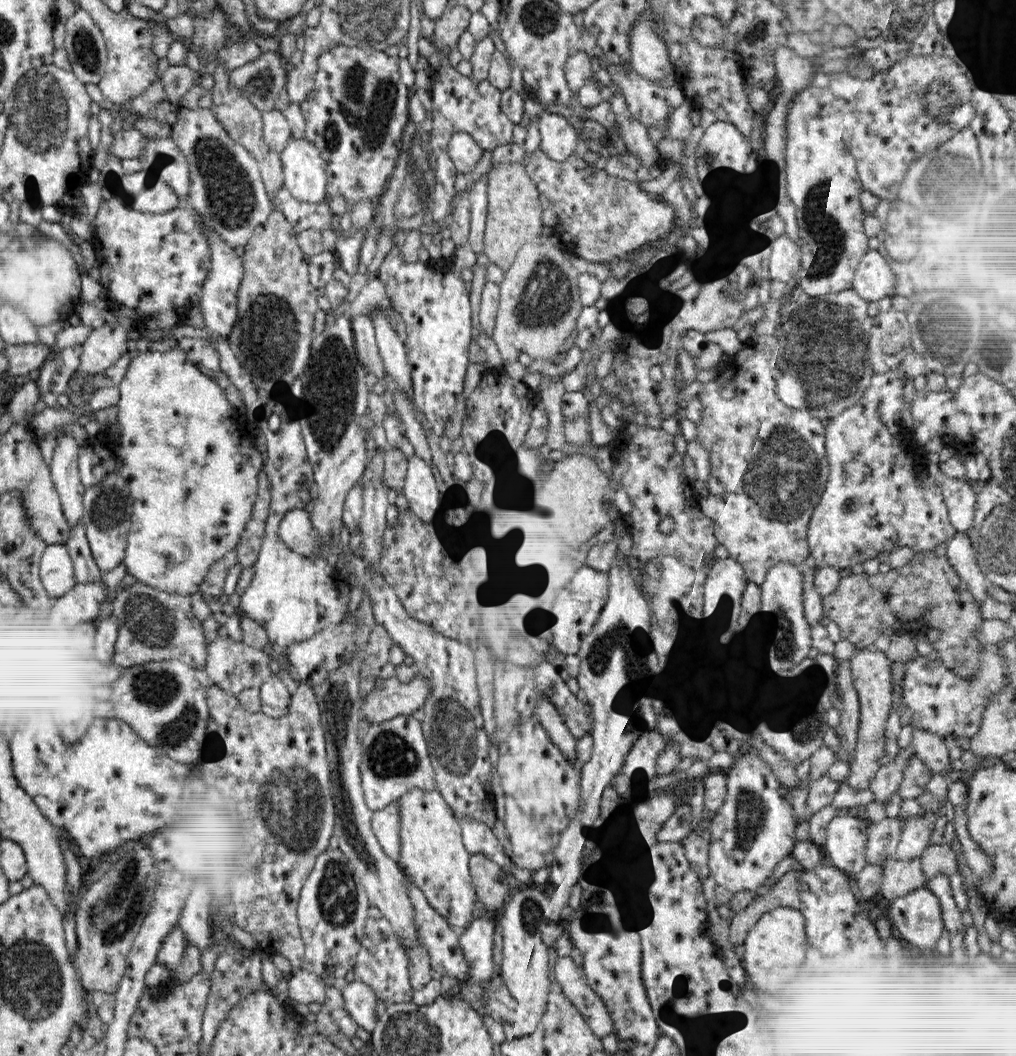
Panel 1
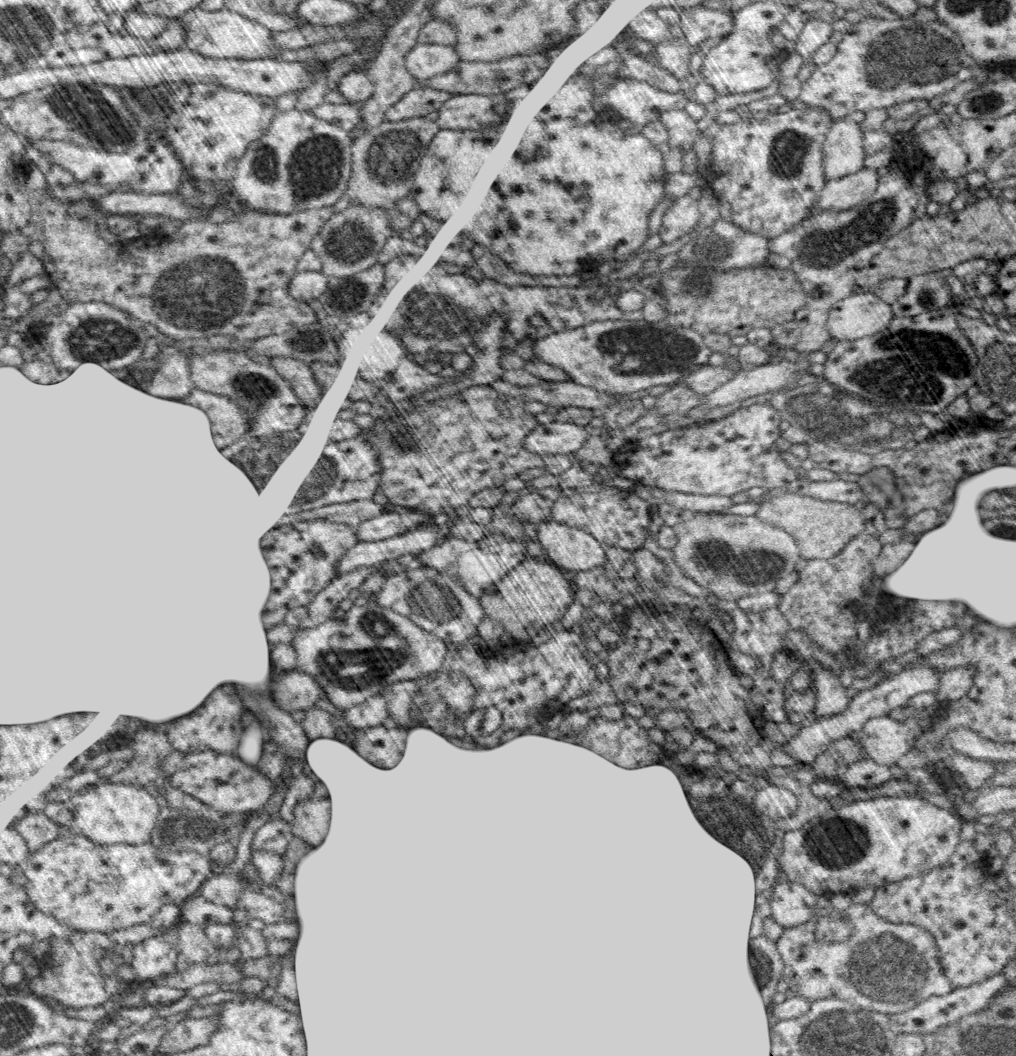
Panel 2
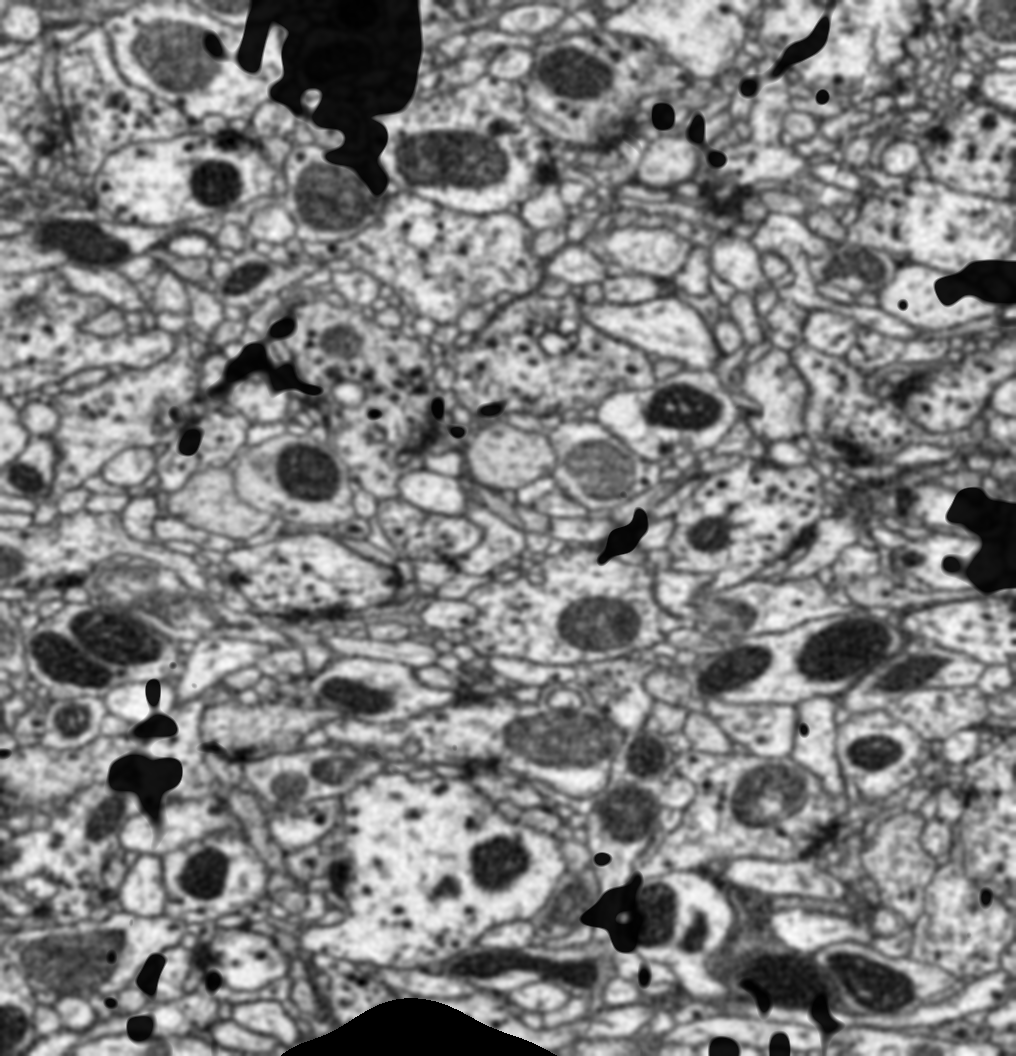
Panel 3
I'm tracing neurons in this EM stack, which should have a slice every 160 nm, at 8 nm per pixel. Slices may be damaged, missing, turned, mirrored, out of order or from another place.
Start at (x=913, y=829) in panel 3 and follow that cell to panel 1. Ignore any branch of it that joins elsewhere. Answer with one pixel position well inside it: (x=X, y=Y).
(x=272, y=772)

